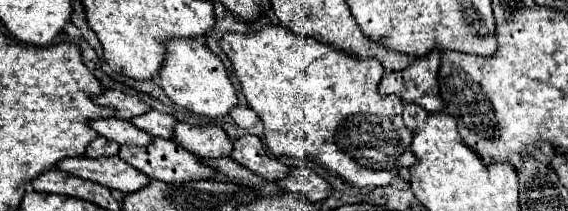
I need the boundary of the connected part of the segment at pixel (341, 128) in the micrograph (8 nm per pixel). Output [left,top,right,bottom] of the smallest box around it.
[218,25,414,187]

